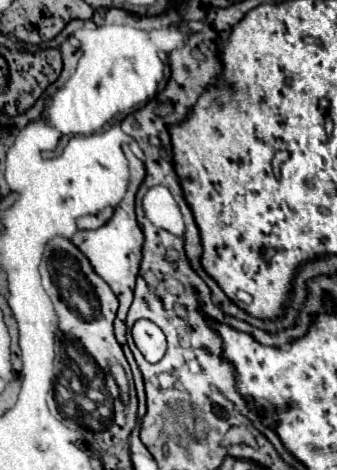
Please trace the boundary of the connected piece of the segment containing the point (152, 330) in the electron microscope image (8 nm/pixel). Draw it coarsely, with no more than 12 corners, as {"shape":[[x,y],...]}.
{"shape":[[138,320],[132,338],[148,362],[166,354],[166,337],[150,320]]}

